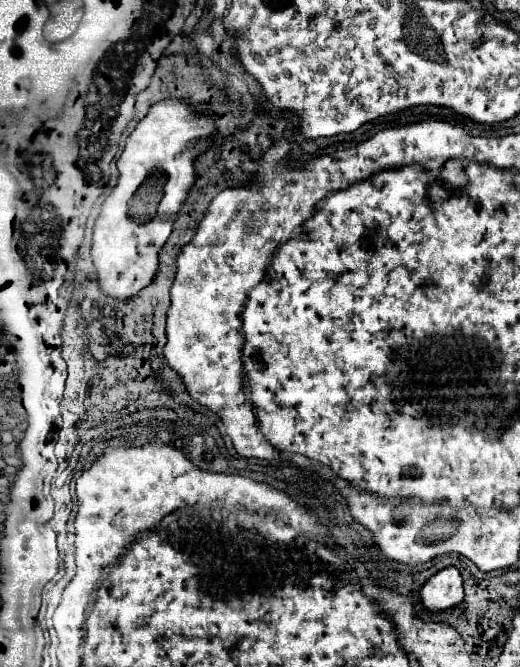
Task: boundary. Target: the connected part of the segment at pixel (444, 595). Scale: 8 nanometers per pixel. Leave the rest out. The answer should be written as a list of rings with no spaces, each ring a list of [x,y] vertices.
[[[449,566],[431,576],[419,590],[421,606],[429,612],[441,612],[457,606],[463,600],[463,584],[457,568]]]

